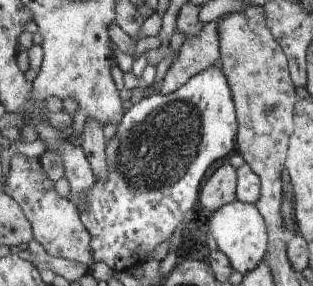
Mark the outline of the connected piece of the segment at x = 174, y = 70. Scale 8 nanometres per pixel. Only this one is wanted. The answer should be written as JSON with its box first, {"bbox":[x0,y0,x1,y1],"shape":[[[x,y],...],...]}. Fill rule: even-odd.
{"bbox":[153,18,221,95],"shape":[[[220,18],[214,20],[213,22],[206,22],[204,27],[202,27],[202,31],[200,31],[194,39],[185,39],[183,41],[179,55],[173,61],[173,64],[166,72],[164,78],[155,86],[155,91],[153,93],[168,95],[169,93],[175,92],[189,79],[192,79],[195,75],[204,73],[210,65],[214,65],[214,62],[221,58],[217,28],[218,21],[220,21]]]}

